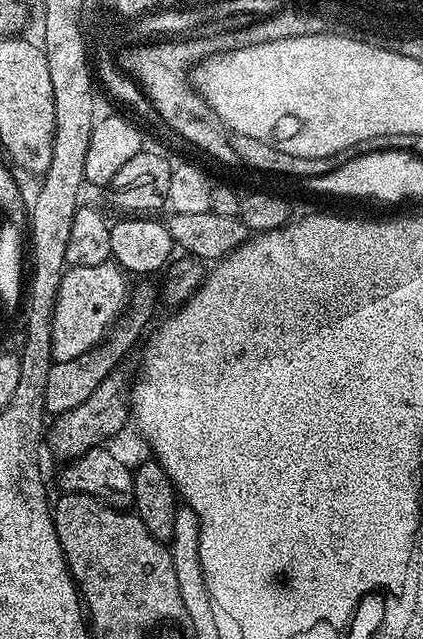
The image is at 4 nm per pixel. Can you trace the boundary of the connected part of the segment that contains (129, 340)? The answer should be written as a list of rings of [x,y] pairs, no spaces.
[[[145,284],[135,286],[129,298],[129,307],[110,327],[99,345],[89,349],[82,356],[77,356],[72,361],[53,363],[47,376],[47,387],[44,392],[45,411],[48,415],[56,416],[72,410],[78,404],[83,404],[83,401],[87,400],[92,392],[95,392],[95,389],[110,372],[120,367],[122,363],[120,361],[134,345],[134,348],[138,345],[140,338],[144,335],[143,328],[151,316],[154,300],[157,300],[157,292],[154,287],[151,289]]]

